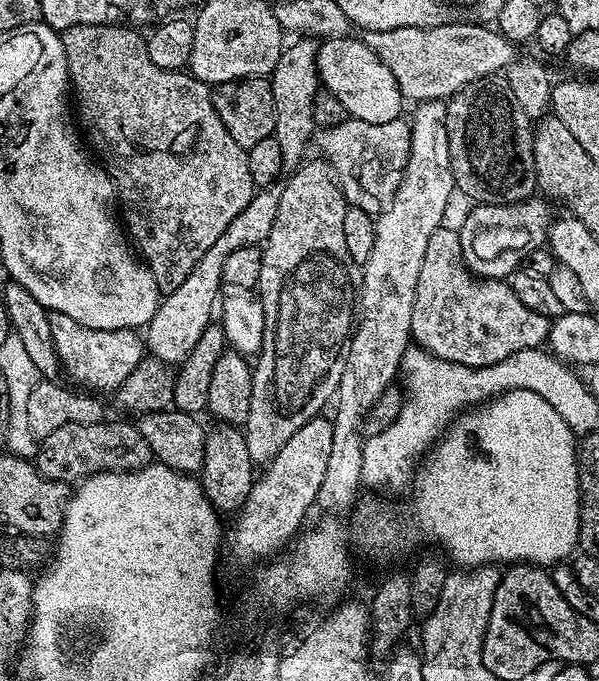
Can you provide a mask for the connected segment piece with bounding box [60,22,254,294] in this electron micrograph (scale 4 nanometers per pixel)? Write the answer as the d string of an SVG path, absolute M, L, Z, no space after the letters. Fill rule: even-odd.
M115 22L70 26L65 32L60 33L60 41L68 63L68 78L71 91L74 93L74 112L78 117L79 127L82 129L91 151L98 157L99 163L112 179L112 185L116 187L118 212L122 217L123 227L126 229L135 251L139 253L152 272L152 277L160 293L167 294L178 290L178 286L182 286L182 282L186 282L186 274L190 274L190 270L194 270L198 258L202 258L202 254L206 254L206 250L210 250L210 246L214 246L214 242L218 242L218 238L222 238L222 230L226 230L230 226L230 222L234 222L234 218L238 218L238 214L242 214L242 210L246 210L246 206L254 194L247 151L242 146L238 146L238 142L234 142L234 138L230 138L226 126L222 126L222 118L218 118L218 110L214 110L212 88L187 71L175 72L174 70L162 70L162 66L154 66L154 62L150 62L147 39L143 35L139 36L134 29L119 28Z

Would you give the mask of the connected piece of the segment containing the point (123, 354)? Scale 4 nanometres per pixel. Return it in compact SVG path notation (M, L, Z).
M49 312L48 318L50 338L60 359L63 375L77 380L72 382L85 389L95 390L97 393L104 392L107 388L115 390L122 382L126 382L130 370L134 370L134 366L138 366L138 362L145 359L146 344L139 331L131 328L94 330L90 326L82 326L74 322L74 318L69 318L67 314L61 312Z

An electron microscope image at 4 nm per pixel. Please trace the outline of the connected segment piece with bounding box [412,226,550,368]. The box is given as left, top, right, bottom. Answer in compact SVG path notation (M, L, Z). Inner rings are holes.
M448 227L434 230L426 242L426 258L418 270L412 340L430 346L434 356L471 368L501 361L523 348L541 347L549 339L549 317L522 306L511 283L504 280L490 280L488 289L480 288L481 281L464 264L459 231Z

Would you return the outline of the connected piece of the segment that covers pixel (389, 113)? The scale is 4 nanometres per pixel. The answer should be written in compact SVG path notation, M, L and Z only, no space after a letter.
M351 35L334 36L325 39L316 49L316 75L319 83L338 102L342 102L345 113L351 119L361 120L362 122L390 122L391 120L401 119L400 104L402 97L400 87L390 74L390 66L374 54L370 46L366 46L363 39L352 40Z

